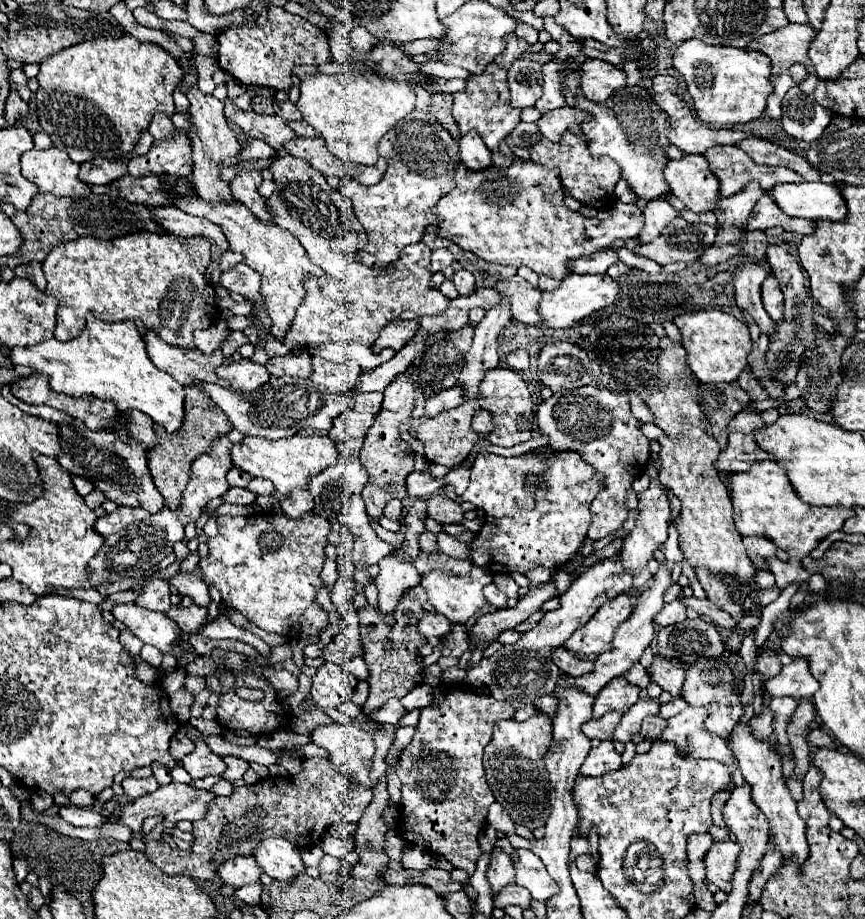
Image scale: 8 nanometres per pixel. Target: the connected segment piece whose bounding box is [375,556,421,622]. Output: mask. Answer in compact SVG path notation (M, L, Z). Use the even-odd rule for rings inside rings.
M387 556L379 562L379 576L375 578L379 590L379 610L385 622L393 622L393 612L403 594L419 584L421 576L409 560Z

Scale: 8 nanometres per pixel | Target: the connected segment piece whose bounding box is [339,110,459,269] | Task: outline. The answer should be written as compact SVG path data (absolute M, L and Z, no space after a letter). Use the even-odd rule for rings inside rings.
M413 110L393 126L379 142L379 154L387 160L387 170L375 186L363 186L355 178L341 180L339 192L353 204L357 220L363 224L369 244L368 254L357 258L372 269L383 269L395 262L407 244L423 238L427 226L440 220L433 211L439 198L453 190L453 174L459 164L459 146L431 112Z

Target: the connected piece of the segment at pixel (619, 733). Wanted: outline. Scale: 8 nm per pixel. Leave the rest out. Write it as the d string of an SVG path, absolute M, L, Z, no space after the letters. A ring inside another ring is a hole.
M645 698L645 700L639 700L635 706L631 706L621 722L617 724L615 732L613 732L613 740L619 740L619 742L629 742L633 734L637 734L641 730L641 720L649 714L657 714L659 712L659 702L657 700L651 700L651 698Z

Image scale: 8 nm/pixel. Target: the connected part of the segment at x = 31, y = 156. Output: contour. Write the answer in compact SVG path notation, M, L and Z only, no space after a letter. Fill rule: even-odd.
M29 150L21 158L21 172L31 180L41 194L75 196L89 194L89 186L79 182L79 164L75 164L63 150Z

